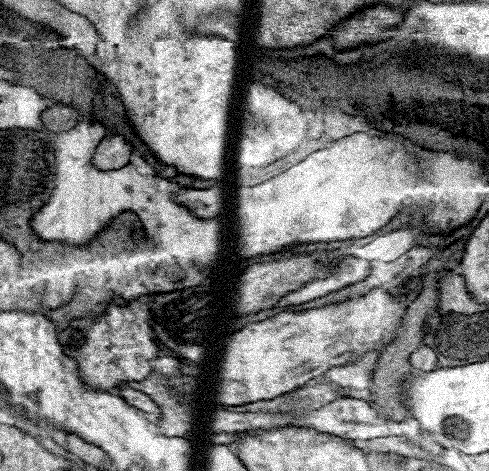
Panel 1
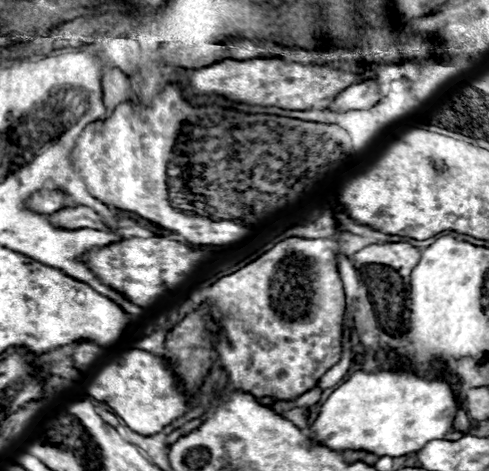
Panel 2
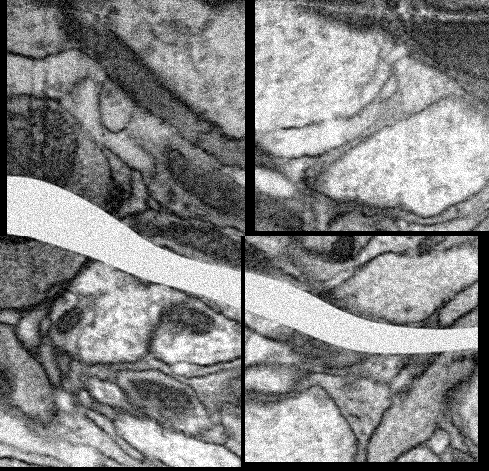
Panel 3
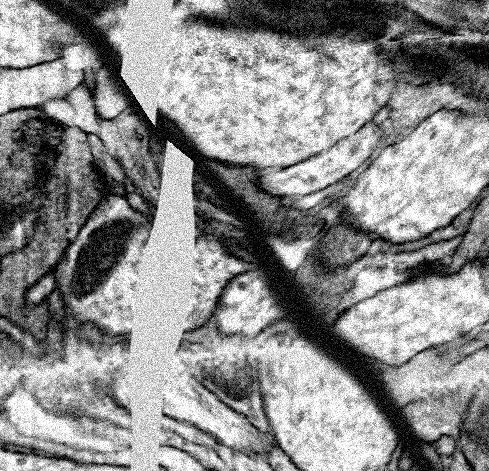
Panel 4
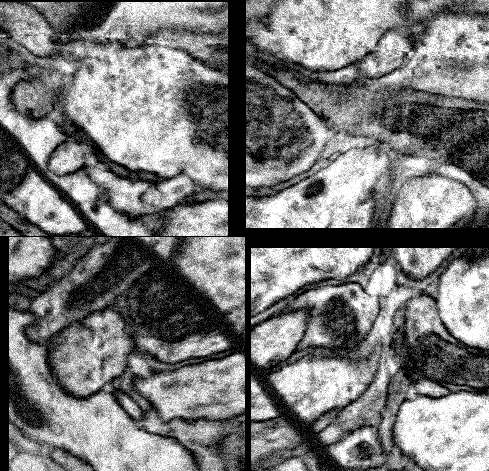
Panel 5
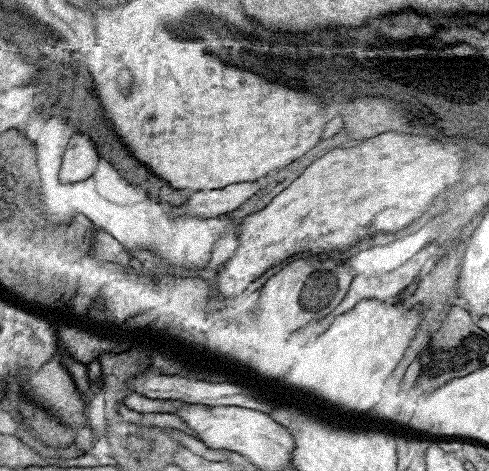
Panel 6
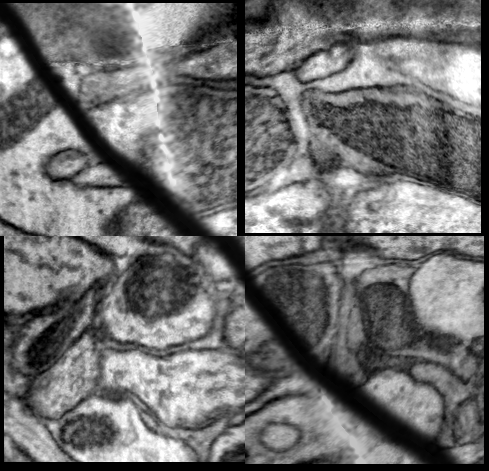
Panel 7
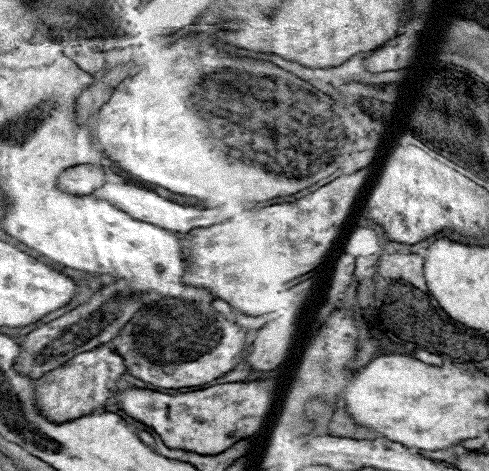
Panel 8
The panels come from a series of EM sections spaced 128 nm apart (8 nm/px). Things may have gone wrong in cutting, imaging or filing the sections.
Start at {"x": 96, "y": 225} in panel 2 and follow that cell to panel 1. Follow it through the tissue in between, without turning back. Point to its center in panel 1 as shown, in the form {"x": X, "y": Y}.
{"x": 205, "y": 204}

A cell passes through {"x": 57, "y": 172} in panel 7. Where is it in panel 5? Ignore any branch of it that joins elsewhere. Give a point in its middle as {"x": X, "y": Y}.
{"x": 69, "y": 157}

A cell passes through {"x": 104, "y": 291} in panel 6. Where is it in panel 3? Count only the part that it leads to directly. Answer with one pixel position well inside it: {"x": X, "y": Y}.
{"x": 223, "y": 252}

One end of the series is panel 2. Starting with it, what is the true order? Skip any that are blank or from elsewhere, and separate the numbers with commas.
2, 7, 8, 5, 1, 6, 3, 4

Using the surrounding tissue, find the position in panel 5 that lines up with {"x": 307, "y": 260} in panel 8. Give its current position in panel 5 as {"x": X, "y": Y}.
{"x": 289, "y": 283}

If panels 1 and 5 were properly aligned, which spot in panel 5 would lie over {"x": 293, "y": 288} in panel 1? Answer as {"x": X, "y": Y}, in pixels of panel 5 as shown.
{"x": 324, "y": 320}

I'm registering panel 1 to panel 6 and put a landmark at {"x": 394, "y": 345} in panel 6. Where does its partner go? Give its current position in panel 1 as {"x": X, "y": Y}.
{"x": 411, "y": 317}

